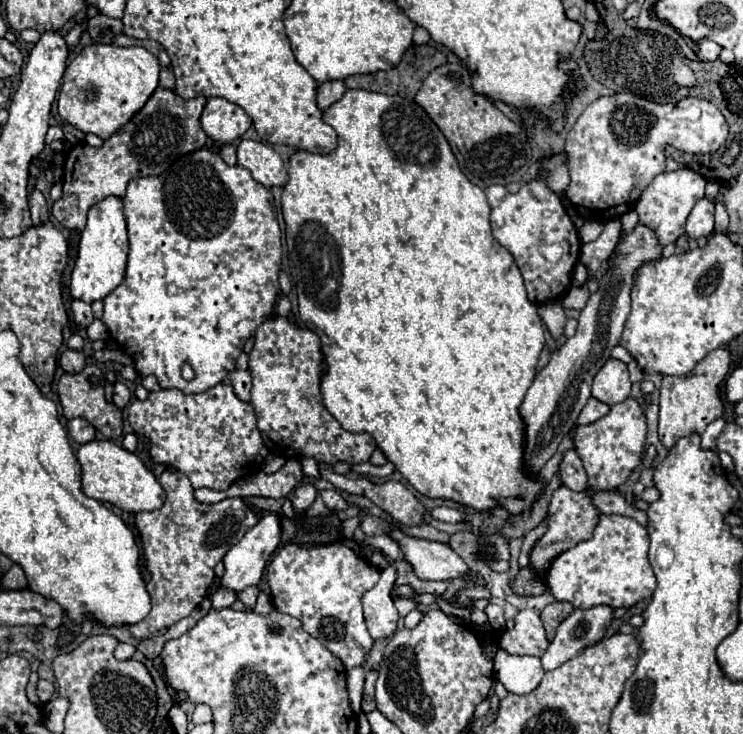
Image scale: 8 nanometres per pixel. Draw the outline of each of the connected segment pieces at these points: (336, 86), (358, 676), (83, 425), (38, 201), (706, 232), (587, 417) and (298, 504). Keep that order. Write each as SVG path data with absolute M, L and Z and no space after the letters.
M326 81L318 85L318 107L324 111L332 101L338 101L344 95L344 83L342 81Z
M355 667L347 671L346 683L348 683L348 693L350 693L350 707L354 713L361 713L361 701L364 687L363 667Z
M72 419L68 421L68 433L76 443L88 443L96 437L96 429L86 419Z
M34 189L32 195L30 195L30 211L32 211L32 223L34 225L40 225L40 223L50 219L46 201L44 201L44 197L42 197L42 193L38 189Z
M700 199L686 219L686 237L710 237L714 231L714 203Z
M590 397L590 399L588 399L588 403L584 405L582 413L578 415L576 423L578 423L578 425L588 425L588 423L594 423L596 419L604 417L608 411L610 411L610 407L608 407L606 403L602 403L602 401L598 401L598 399Z
M302 483L302 485L298 485L298 487L290 493L290 501L294 503L294 509L296 509L296 511L306 511L306 509L314 503L316 493L318 493L318 491L316 491L314 485Z

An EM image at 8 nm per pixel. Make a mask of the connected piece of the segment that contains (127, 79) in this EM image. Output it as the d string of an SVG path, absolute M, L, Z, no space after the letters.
M90 45L66 67L58 93L58 115L84 133L108 139L138 113L158 87L160 63L144 47Z

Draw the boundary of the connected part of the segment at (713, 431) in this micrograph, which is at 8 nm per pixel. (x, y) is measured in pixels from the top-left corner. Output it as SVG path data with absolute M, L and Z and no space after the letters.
M716 419L716 421L712 421L712 423L706 427L706 431L702 433L700 447L702 447L702 449L714 449L714 447L716 447L716 439L718 439L722 427L724 427L724 419Z

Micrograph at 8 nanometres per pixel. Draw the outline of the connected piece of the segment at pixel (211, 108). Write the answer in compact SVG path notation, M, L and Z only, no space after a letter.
M212 97L202 111L200 125L210 139L230 143L240 139L242 133L252 127L252 119L236 103L222 97Z

